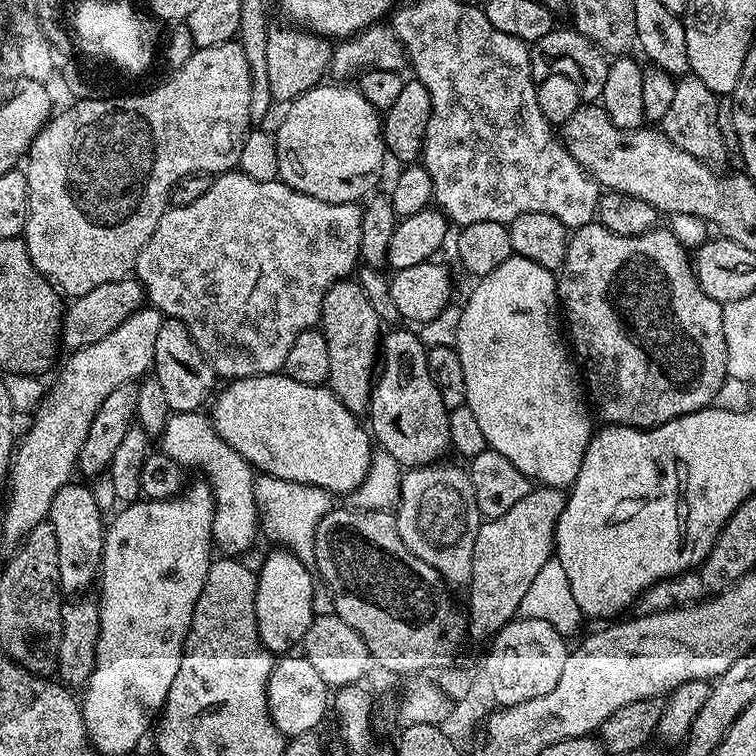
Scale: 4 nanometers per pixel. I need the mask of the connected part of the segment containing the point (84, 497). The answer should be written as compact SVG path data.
M69 482L66 486L62 486L62 490L58 490L58 494L54 494L54 502L50 502L50 510L48 511L47 523L54 526L54 534L58 537L58 574L60 579L58 581L58 587L61 593L68 594L68 592L80 592L76 594L84 594L88 587L95 585L98 580L98 573L102 567L102 557L104 554L104 533L106 531L106 520L100 517L100 504L96 501L96 496L87 488L84 484L76 484L77 482Z

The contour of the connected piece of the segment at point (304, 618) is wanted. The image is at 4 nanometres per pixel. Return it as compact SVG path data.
M275 550L264 560L264 565L258 568L256 578L256 621L260 641L273 654L288 654L292 648L303 641L306 630L313 618L312 584L313 573L309 565L299 560L293 552Z

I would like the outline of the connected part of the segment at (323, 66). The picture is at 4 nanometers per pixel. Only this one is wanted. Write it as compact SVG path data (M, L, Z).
M296 26L287 27L269 27L266 38L266 78L268 79L266 92L276 102L297 100L312 88L317 88L329 75L332 66L333 45L325 37L317 36L315 32L301 30Z

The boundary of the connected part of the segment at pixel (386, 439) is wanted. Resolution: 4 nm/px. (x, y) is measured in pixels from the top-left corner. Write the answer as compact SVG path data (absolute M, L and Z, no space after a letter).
M404 326L393 327L389 332L392 333L389 336L387 333L382 340L382 367L372 385L371 435L383 452L405 469L443 461L452 447L449 408L442 402L434 378L430 378L428 348Z

